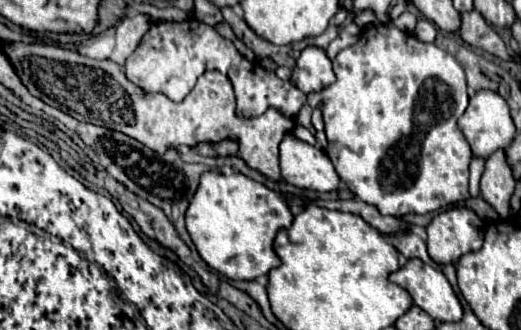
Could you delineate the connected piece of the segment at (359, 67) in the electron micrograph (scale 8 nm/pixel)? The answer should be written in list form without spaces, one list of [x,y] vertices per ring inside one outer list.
[[[378,25],[378,27],[364,29],[360,39],[354,45],[350,45],[338,53],[338,57],[334,59],[334,73],[336,73],[336,81],[332,85],[324,87],[320,92],[308,94],[307,103],[312,108],[321,107],[324,125],[326,125],[326,137],[328,137],[326,155],[334,163],[334,169],[340,175],[340,179],[348,185],[348,189],[358,199],[362,199],[368,205],[374,205],[382,215],[392,215],[392,217],[400,219],[408,213],[420,213],[420,215],[432,213],[442,207],[466,201],[470,197],[470,193],[468,193],[468,165],[472,161],[472,149],[470,149],[466,137],[462,135],[462,131],[458,129],[458,105],[464,105],[464,101],[460,101],[462,99],[460,91],[466,89],[466,77],[464,77],[464,69],[458,65],[458,61],[448,51],[436,47],[434,43],[422,43],[412,33],[400,31],[398,27]]]

